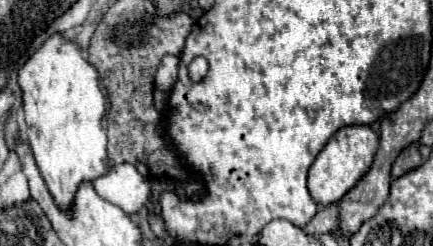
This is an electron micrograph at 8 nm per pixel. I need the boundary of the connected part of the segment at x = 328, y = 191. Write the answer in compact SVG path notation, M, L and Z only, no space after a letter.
M345 126L333 134L333 138L325 144L325 148L317 154L313 166L309 168L309 192L311 198L321 204L329 206L339 202L371 168L375 152L379 146L379 136L369 126Z

